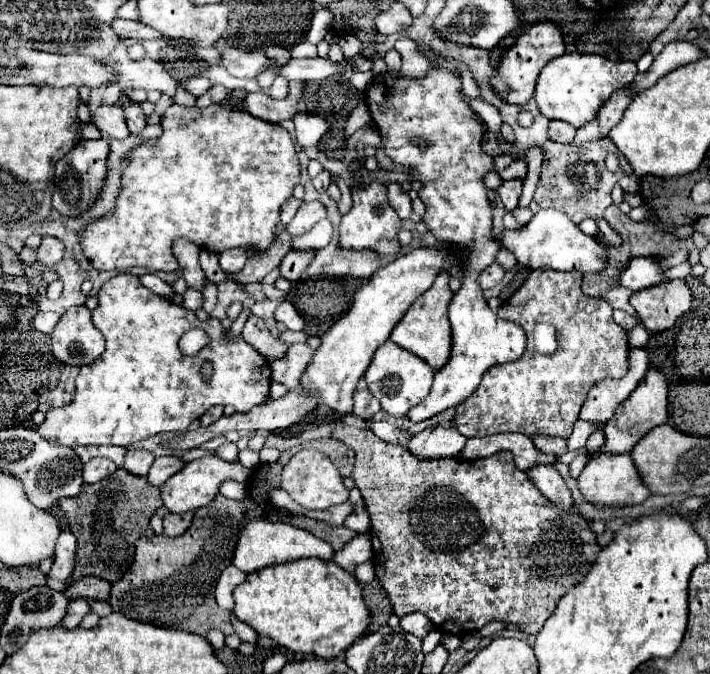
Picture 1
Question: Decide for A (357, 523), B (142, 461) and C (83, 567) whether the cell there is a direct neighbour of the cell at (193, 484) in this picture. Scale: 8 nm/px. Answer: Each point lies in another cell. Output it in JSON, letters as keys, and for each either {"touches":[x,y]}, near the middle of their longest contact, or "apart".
{"A":"apart","B":"apart","C":{"touches":[160,496]}}

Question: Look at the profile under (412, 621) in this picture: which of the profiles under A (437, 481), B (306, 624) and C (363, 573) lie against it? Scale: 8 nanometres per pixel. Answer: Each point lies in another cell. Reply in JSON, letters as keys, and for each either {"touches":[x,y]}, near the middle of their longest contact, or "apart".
{"A":{"touches":[422,613]},"B":"apart","C":"apart"}

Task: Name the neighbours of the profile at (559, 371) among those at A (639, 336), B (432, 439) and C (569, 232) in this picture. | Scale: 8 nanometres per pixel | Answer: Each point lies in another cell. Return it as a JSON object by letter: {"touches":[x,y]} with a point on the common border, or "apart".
{"A":{"touches":[627,339]},"B":{"touches":[457,430]},"C":{"touches":[558,270]}}

